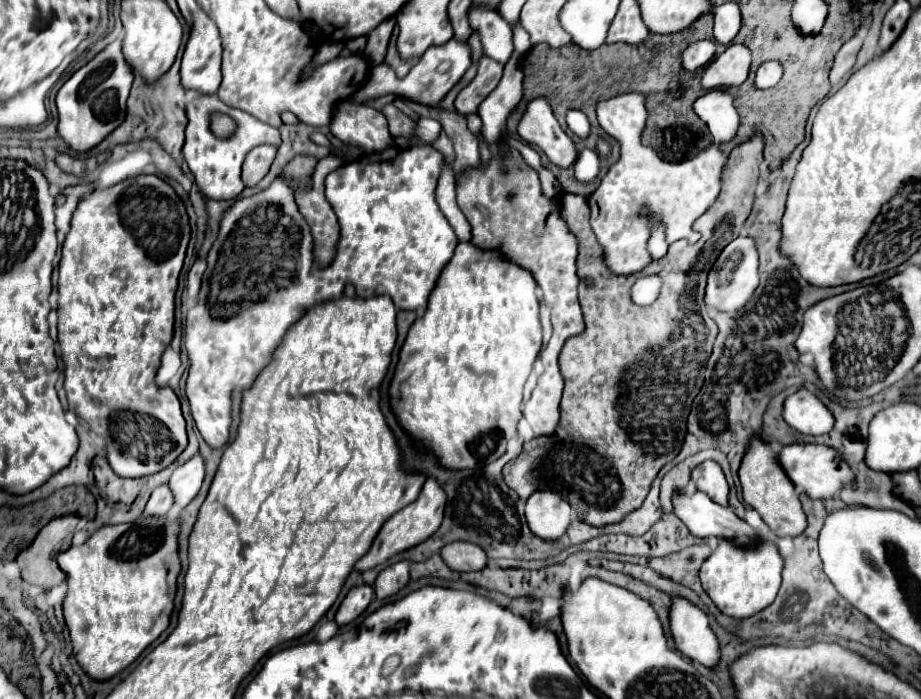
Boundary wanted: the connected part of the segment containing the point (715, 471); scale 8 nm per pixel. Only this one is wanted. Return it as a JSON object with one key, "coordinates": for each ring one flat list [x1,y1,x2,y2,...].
{"coordinates":[[703,461,691,471,691,479,695,481,695,487,709,495,715,503,727,507,729,505,729,485,721,471,721,467,715,461]]}

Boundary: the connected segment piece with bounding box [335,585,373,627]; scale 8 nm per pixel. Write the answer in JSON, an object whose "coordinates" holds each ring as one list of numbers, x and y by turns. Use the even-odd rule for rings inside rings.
{"coordinates":[[369,585,353,587,347,593,347,597,343,599,343,603,341,603,339,611,337,611,337,617,335,617,337,625,343,627,343,625,355,621,367,609,367,605,371,603,371,599,373,599,373,587,369,587]]}

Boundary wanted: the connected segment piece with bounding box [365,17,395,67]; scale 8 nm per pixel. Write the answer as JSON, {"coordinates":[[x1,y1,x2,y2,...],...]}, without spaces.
{"coordinates":[[389,17,387,21,379,23,371,33,367,33,367,47,365,47,365,57,369,59,371,67,383,63,385,59,385,49,391,37,391,31,395,27,395,17]]}

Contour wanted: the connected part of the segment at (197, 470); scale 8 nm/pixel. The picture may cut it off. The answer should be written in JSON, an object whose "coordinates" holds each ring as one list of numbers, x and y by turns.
{"coordinates":[[195,453,195,457,179,465,169,479,169,487,175,495,175,503,179,507,185,507,199,493,203,479,205,479,205,461,201,453]]}

